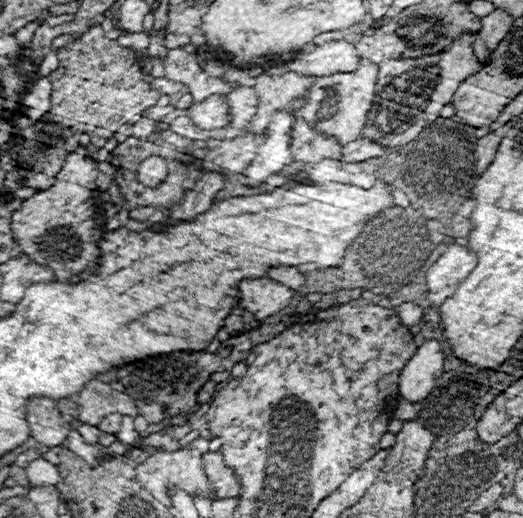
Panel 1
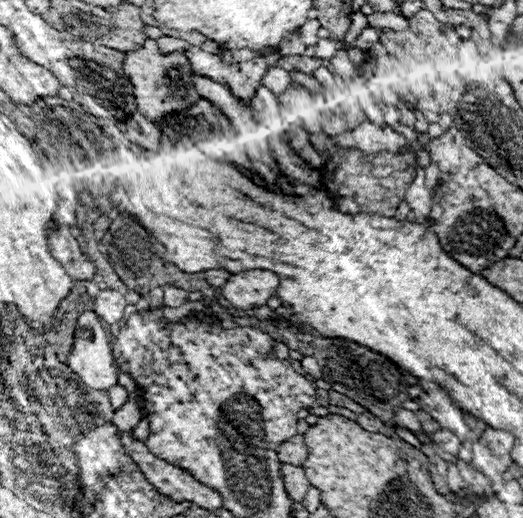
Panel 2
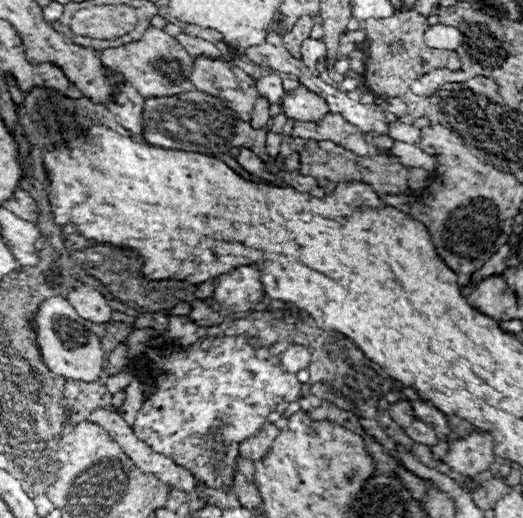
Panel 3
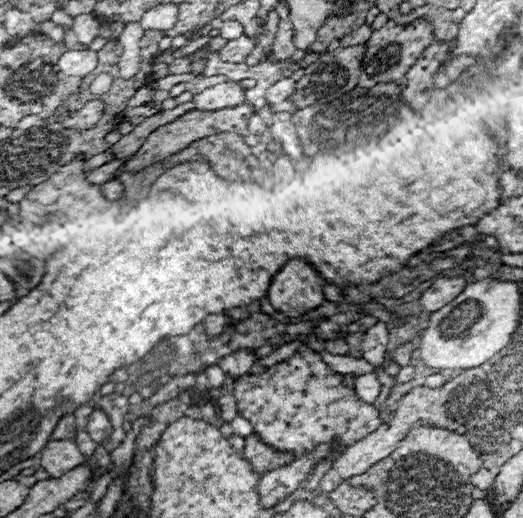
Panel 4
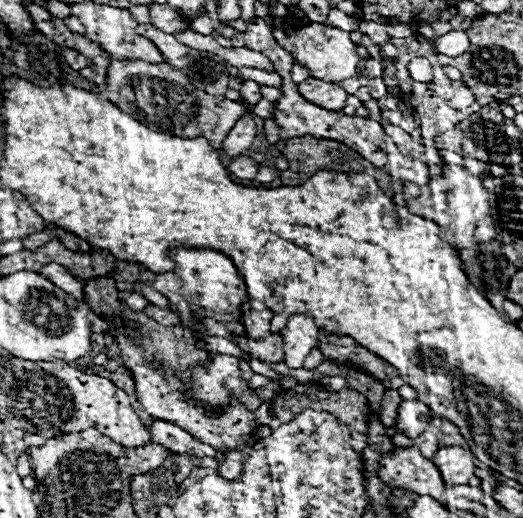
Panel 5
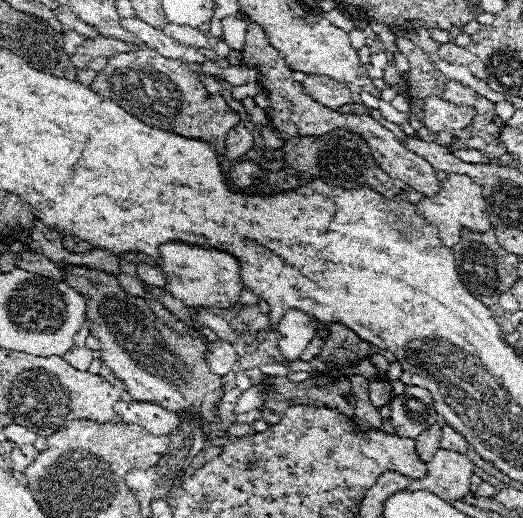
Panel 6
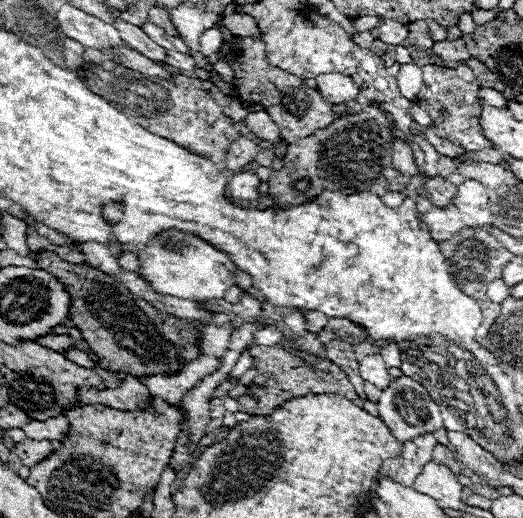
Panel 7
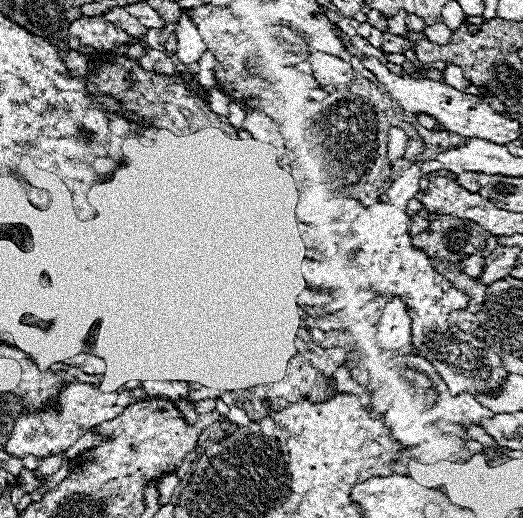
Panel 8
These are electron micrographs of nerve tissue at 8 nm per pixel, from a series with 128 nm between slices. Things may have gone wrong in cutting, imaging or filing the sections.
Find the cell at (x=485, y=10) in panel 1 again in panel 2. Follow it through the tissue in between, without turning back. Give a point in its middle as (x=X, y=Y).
(x=39, y=3)

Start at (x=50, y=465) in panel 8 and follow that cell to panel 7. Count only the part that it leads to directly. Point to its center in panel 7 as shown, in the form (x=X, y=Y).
(x=32, y=452)

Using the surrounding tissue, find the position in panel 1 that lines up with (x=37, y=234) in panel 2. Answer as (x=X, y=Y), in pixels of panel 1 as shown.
(x=509, y=237)

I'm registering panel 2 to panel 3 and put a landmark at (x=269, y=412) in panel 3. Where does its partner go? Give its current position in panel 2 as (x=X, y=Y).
(x=285, y=407)

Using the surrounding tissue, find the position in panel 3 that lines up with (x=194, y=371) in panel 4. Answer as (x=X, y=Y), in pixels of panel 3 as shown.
(x=318, y=364)

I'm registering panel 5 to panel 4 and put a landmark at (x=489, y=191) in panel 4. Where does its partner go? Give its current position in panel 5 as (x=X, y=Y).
(x=30, y=184)

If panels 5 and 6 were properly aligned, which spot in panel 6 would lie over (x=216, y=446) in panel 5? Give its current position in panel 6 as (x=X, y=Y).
(x=216, y=446)

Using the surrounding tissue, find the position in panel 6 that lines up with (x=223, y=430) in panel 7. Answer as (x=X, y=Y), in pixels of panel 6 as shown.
(x=220, y=433)

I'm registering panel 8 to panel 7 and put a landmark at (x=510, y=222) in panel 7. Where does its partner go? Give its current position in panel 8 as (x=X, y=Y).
(x=497, y=207)

